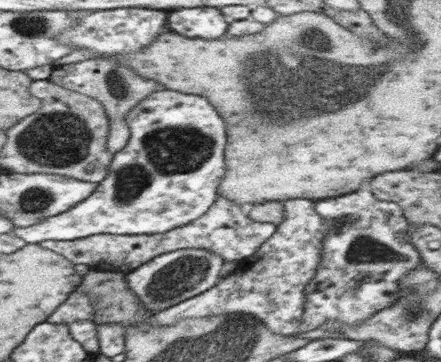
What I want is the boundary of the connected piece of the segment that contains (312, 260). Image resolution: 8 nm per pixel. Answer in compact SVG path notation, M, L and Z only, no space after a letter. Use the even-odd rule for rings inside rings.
M290 199L284 202L285 218L277 225L273 237L249 258L239 262L239 267L225 278L221 278L211 289L173 305L147 319L153 327L173 325L189 317L209 315L231 315L249 313L259 319L273 332L283 336L300 333L303 315L307 307L307 287L318 273L323 237L327 232L324 219L316 215L315 201Z

